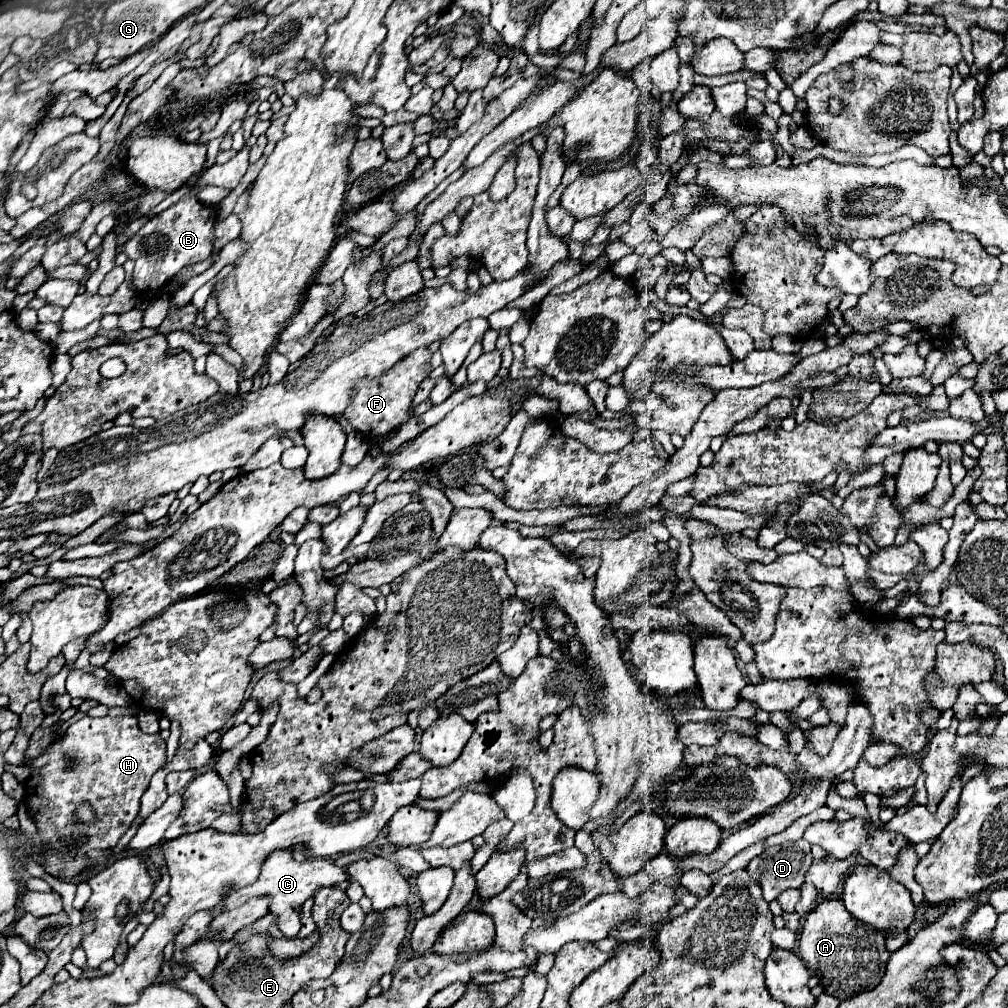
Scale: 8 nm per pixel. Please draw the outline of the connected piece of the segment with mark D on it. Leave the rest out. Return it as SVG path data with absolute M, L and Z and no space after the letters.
M800 839L766 849L762 855L754 857L746 871L762 887L764 901L774 901L784 889L800 889L804 875L812 865L810 843Z

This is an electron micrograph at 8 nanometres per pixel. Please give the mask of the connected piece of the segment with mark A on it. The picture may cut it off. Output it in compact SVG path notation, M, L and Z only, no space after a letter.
M826 899L808 913L802 933L798 955L810 967L812 975L818 977L824 993L846 1001L862 991L870 991L884 977L888 963L888 949L884 945L884 933L876 933L870 925L854 921L854 917L844 909L840 899Z

